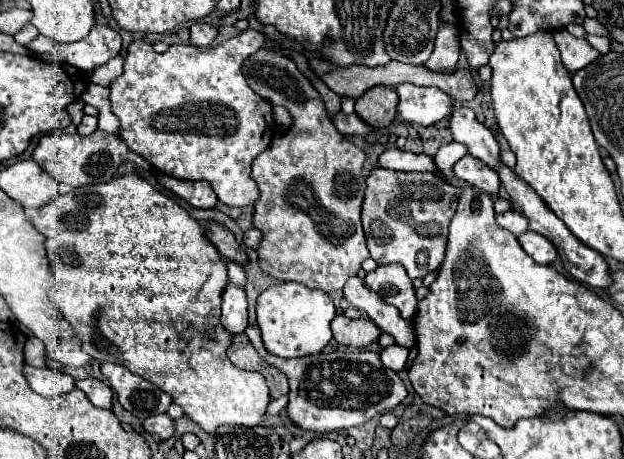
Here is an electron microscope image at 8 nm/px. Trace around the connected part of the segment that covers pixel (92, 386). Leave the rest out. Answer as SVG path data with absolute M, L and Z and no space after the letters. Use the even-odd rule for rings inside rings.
M87 378L87 380L75 380L75 386L79 390L83 390L91 398L93 406L111 412L111 408L113 408L113 392L105 382L95 380L95 378Z

